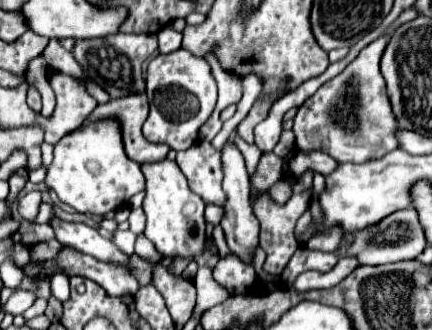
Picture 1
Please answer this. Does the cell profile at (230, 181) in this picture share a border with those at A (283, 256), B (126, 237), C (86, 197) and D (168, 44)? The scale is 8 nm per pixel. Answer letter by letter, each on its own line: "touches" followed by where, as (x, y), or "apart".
A: touches (253, 210)
B: apart
C: apart
D: apart

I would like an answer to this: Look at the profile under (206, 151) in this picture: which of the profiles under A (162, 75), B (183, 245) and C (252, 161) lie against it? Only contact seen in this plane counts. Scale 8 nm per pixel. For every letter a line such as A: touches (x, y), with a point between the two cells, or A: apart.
A: touches (189, 147)
B: touches (187, 182)
C: apart

